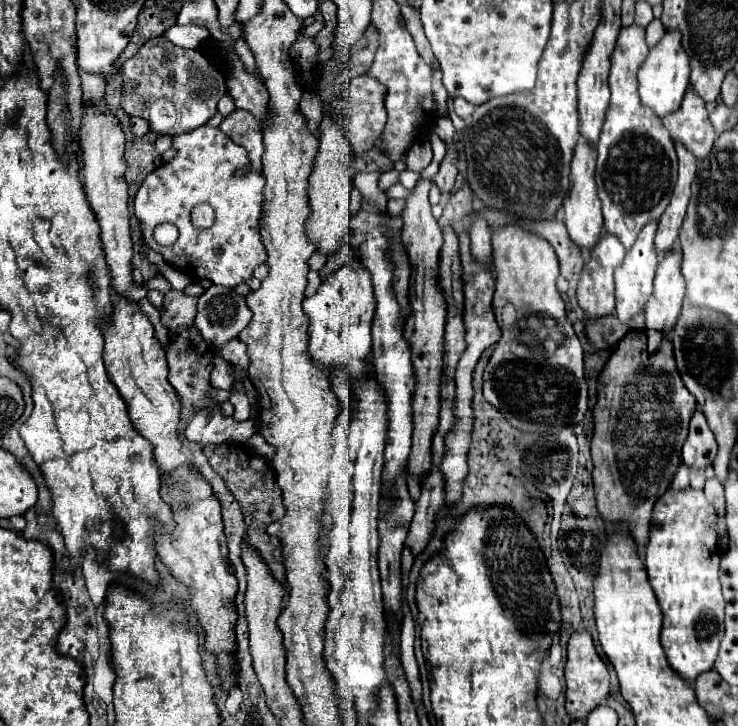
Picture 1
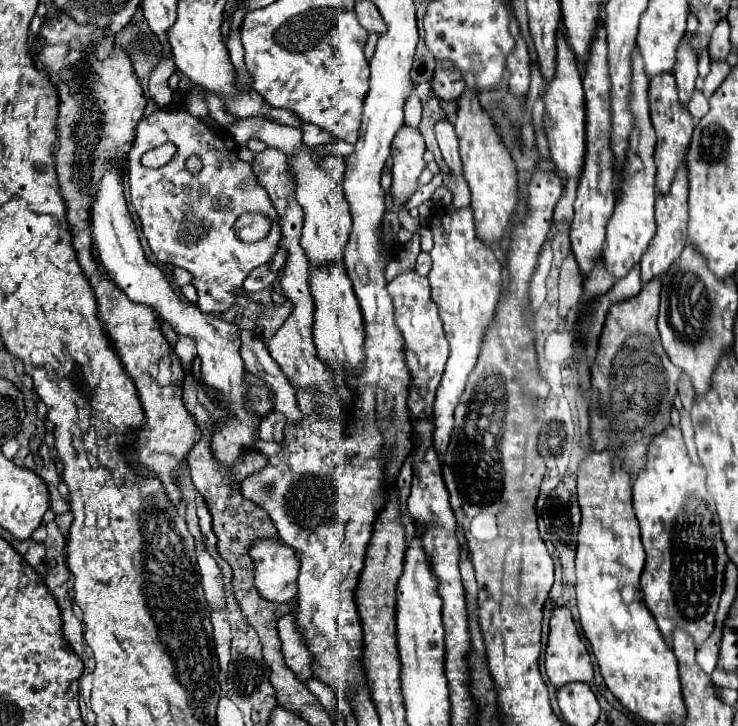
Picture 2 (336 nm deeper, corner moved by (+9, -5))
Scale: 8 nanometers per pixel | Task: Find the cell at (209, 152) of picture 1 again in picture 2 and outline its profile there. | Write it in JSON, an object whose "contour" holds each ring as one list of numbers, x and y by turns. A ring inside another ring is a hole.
{"contour":[[153,111,151,115,147,115,143,121,139,121,137,125,137,139,135,145,129,153,129,167,127,167,127,175,129,175,129,189,131,189,131,203,141,219,143,225,143,235,149,241,149,247,153,251,153,255,157,257,157,261,161,263,173,263,175,267,183,267,187,269,193,279,193,287,197,289,197,307,201,307,201,311,205,313,223,313,227,309,233,307,235,303,235,295,233,291,239,291,245,277,259,265,267,263,275,251,279,249,279,225,277,225,277,213,273,211,273,205,269,203,269,197,265,193,265,189,259,187,253,169,249,163,239,161,237,157,237,145,233,141,233,137,229,135,227,129,219,129,219,131,211,131,207,129,207,125,203,125,201,119,189,115,187,111],[163,143,173,143,177,147,177,153,173,155,173,159,159,169,149,169,141,165,141,157,143,153,163,145],[191,155,199,155,203,159,203,171,199,175,191,175,185,167,187,157],[183,203,191,203,195,213,185,217,181,213,181,205],[243,213,263,213,269,217,271,221,271,229,267,233,265,239,255,241,255,243,243,243,237,235,235,235,235,221,243,215]]}

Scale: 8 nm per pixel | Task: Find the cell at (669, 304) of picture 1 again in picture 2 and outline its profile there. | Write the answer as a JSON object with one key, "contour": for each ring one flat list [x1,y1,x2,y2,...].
{"contour":[[683,163,677,169,677,175,671,183,669,193,665,195,657,195,657,203,655,203,655,223,657,223,657,231,655,231,655,239,653,243,649,243,649,251,645,251,645,255,641,257,641,281,647,283,653,277,661,277,679,257,679,253,683,251,683,247,687,245,687,165]]}

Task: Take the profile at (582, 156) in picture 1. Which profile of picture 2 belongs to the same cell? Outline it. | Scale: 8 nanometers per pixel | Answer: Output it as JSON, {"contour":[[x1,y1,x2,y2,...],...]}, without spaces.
{"contour":[[565,27,557,31,557,69,555,79,551,79,541,93,545,101,545,133,549,141,551,161,557,171,565,171,567,177,579,177,585,159,585,95,581,85,581,71,577,67,577,59,573,59,573,51,569,51,569,43,565,43]]}

